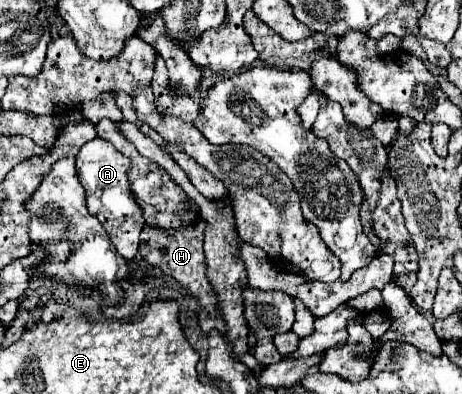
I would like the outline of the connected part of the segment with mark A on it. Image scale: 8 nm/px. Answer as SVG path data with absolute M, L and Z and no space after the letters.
M96 137L94 141L86 143L80 149L76 157L76 171L82 187L86 189L88 212L94 215L106 229L118 253L126 261L134 259L140 245L140 231L144 227L144 219L142 219L142 209L130 191L130 181L128 181L130 161L120 151L116 151L106 139Z

